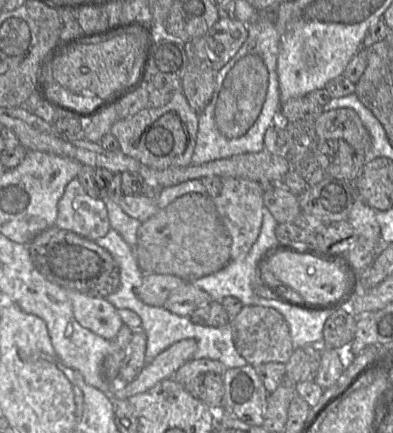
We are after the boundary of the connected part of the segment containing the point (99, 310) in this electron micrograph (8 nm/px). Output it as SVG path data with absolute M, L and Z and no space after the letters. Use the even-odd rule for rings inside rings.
M78 291L68 292L77 322L106 340L112 341L123 326L118 309L105 298L90 297Z

